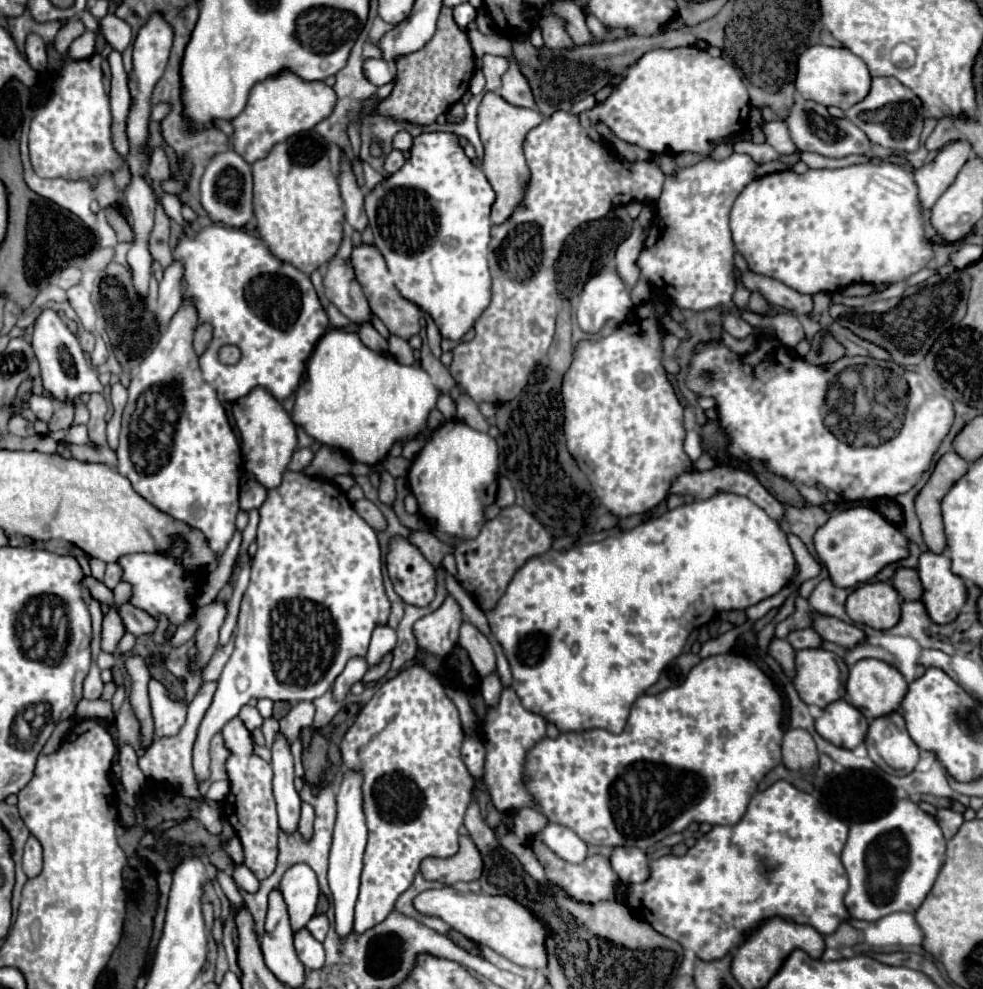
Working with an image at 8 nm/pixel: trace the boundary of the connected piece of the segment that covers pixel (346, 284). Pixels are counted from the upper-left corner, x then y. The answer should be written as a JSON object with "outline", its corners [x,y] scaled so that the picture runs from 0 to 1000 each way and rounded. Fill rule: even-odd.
{"outline":[[[351,238],[343,258],[335,264],[333,276],[329,280],[331,300],[359,327],[375,325],[375,308],[367,294],[367,288],[361,280],[361,272],[357,268],[359,246],[357,240]]]}

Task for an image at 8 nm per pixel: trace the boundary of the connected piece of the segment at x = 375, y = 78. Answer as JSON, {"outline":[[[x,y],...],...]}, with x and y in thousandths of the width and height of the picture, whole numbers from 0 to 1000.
{"outline":[[[373,60],[371,64],[369,64],[369,74],[371,74],[371,78],[377,82],[377,84],[381,84],[381,86],[392,86],[392,84],[396,84],[398,80],[400,80],[400,76],[398,76],[398,70],[396,70],[396,66],[392,64],[392,60]]]}

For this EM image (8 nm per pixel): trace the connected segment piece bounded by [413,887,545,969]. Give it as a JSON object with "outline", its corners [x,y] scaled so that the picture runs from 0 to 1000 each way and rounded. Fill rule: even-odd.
{"outline":[[[449,897],[426,903],[420,909],[420,917],[428,925],[451,929],[459,939],[471,943],[475,949],[499,958],[530,978],[554,980],[554,937],[550,937],[548,929],[542,929],[540,921],[534,921],[534,917],[522,913],[518,907],[489,905],[479,901],[469,903],[461,897]]]}

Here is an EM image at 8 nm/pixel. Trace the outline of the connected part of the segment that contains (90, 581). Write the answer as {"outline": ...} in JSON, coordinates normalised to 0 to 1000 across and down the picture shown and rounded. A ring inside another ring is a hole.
{"outline":[[[86,583],[86,585],[84,585],[84,594],[89,594],[89,596],[91,596],[91,600],[93,600],[93,604],[95,604],[95,606],[99,606],[101,610],[115,612],[115,600],[113,600],[105,589],[97,587],[95,583]]]}

